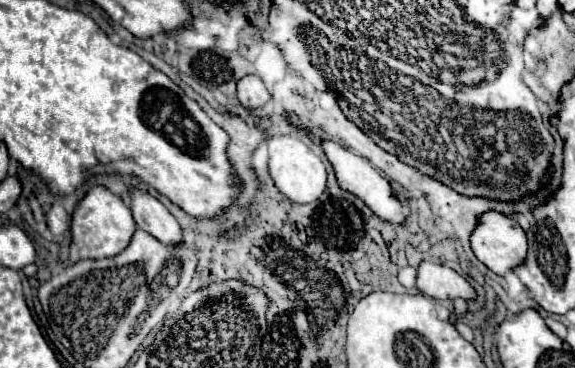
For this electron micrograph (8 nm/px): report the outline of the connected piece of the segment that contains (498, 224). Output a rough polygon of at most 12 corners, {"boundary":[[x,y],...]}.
{"boundary":[[495,211],[471,233],[477,259],[497,275],[527,257],[525,231]]}

